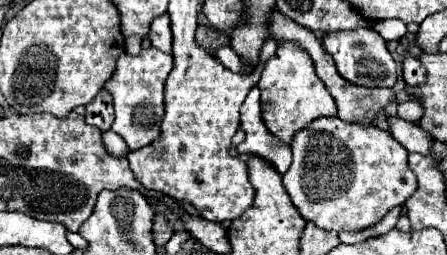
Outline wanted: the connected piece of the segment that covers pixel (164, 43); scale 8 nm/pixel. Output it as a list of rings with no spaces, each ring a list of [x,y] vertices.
[[[159,16],[157,20],[153,20],[151,24],[151,32],[149,32],[149,40],[151,46],[155,46],[157,50],[171,54],[171,32],[169,32],[169,16]]]

